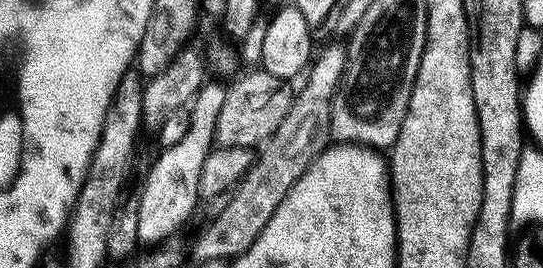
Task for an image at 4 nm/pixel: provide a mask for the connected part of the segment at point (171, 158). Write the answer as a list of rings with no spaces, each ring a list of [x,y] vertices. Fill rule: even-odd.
[[[210,83],[203,85],[189,105],[189,132],[181,139],[181,143],[173,143],[162,150],[164,153],[152,163],[147,178],[141,181],[141,212],[137,222],[137,235],[144,246],[155,247],[166,242],[166,237],[173,236],[183,224],[187,225],[194,215],[195,204],[201,200],[201,171],[205,159],[216,144],[217,115],[221,115],[221,106],[225,104],[226,94],[227,89],[224,86]]]

